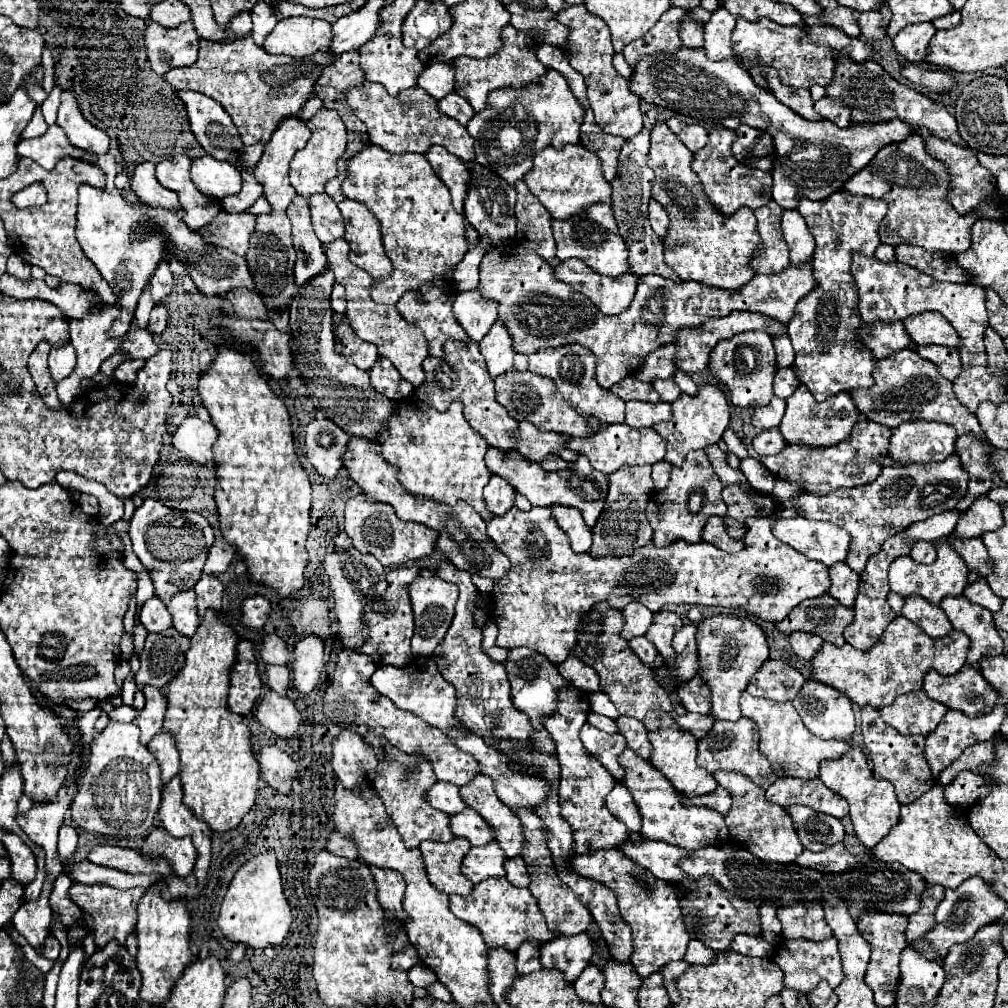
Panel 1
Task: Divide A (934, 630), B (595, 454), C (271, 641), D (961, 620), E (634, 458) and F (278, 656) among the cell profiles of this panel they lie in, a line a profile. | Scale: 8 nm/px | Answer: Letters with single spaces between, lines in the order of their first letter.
A
B E
C F
D

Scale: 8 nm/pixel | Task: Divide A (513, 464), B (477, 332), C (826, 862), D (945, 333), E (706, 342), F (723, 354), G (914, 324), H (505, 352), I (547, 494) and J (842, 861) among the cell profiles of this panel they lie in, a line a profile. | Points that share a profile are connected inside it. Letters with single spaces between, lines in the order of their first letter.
A I
B
C J
D G
E
F
H

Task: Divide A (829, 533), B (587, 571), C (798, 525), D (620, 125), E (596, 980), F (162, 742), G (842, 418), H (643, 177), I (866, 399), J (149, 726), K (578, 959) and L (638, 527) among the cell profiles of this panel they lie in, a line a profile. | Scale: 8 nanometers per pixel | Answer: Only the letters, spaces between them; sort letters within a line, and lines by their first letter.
A C
B
D
E
F
G
H
I
J
K
L

